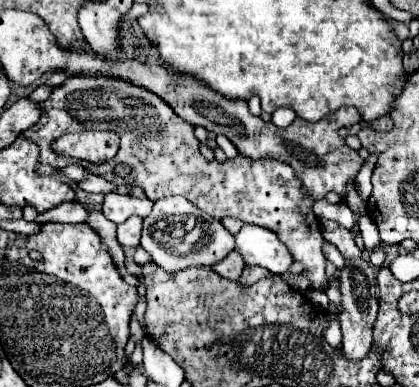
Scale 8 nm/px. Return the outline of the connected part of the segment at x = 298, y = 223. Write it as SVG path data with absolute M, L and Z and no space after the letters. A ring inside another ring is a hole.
M88 75L68 77L44 101L40 121L36 125L32 125L28 131L24 131L24 135L40 147L40 157L38 157L40 163L52 165L56 169L62 169L62 167L68 167L68 165L84 165L94 175L100 175L100 177L104 177L104 179L108 179L116 185L138 185L138 187L142 187L146 197L152 199L152 201L156 201L160 197L182 195L190 203L194 203L196 207L200 207L202 211L206 211L208 215L212 215L216 219L234 217L234 219L240 219L242 223L254 223L254 225L272 229L278 235L278 239L288 247L294 261L304 265L302 275L310 281L310 289L326 291L328 285L330 285L330 277L326 277L326 271L324 271L324 265L326 265L326 257L324 257L324 251L322 251L324 239L322 239L322 233L320 233L318 219L312 213L314 201L304 195L302 185L294 177L292 167L288 167L286 163L280 163L276 159L252 161L252 159L242 157L242 155L238 155L234 159L227 159L224 163L218 163L218 161L208 163L200 153L198 139L194 137L194 125L180 119L168 103L164 103L158 95L154 95L152 91L148 91L140 85L134 85L126 79L116 79L116 77L88 77ZM82 129L110 129L110 131L116 131L120 135L120 141L122 141L120 151L116 153L116 157L110 159L108 163L102 163L102 165L90 165L90 163L80 161L80 159L62 157L62 155L52 151L52 143L58 139L58 135L74 133L74 131L82 131ZM120 163L130 167L130 173L126 177L118 177L114 173L116 165L120 165Z

